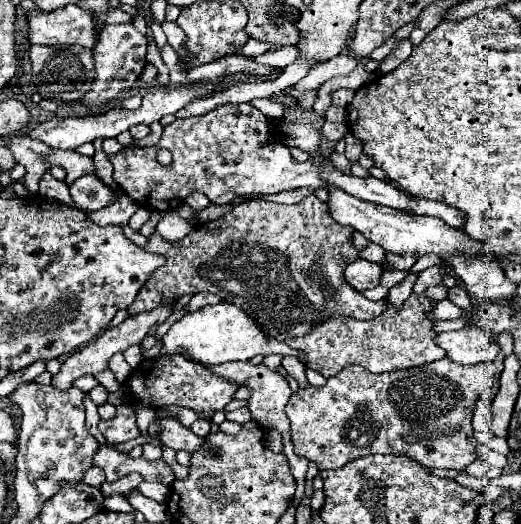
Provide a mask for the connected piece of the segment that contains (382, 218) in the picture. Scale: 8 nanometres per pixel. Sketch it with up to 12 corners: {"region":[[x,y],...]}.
{"region":[[328,185],[336,223],[384,251],[480,255],[484,243],[436,217],[410,221]]}

